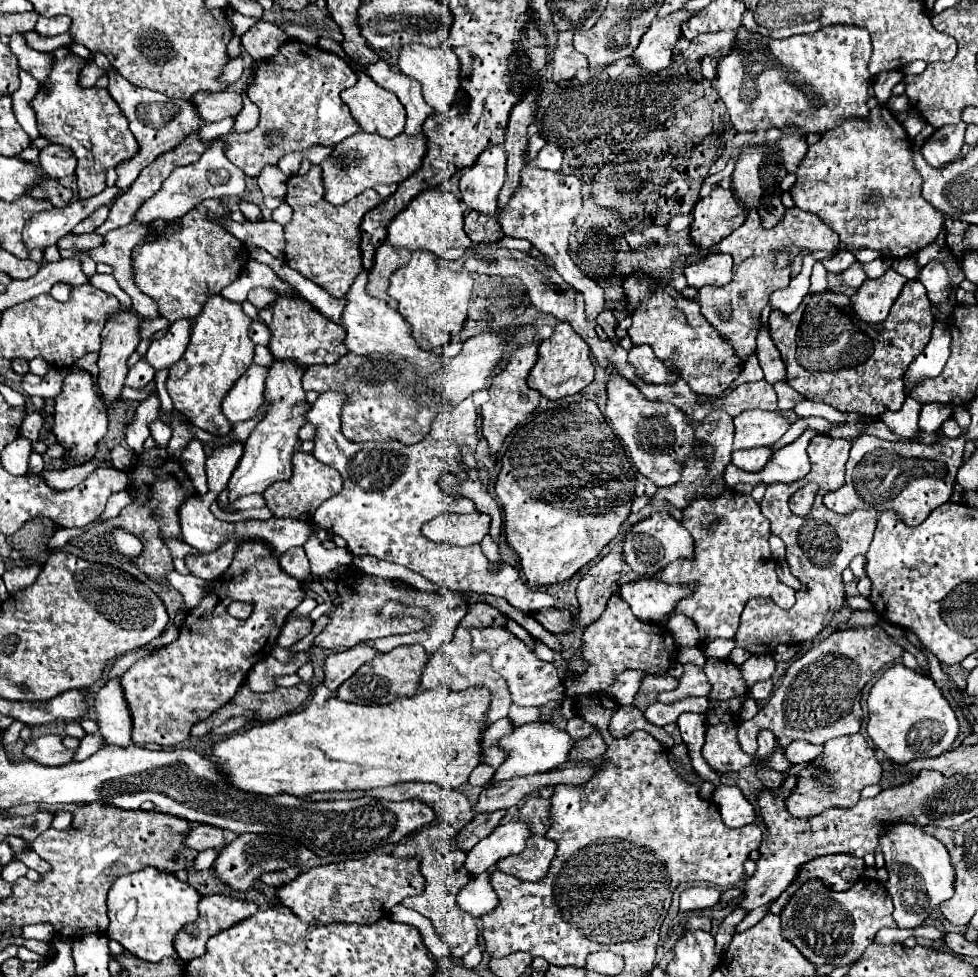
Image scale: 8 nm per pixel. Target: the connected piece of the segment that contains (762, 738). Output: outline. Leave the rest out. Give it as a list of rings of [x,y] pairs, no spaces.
[[[761,731],[759,733],[759,751],[757,751],[757,757],[771,755],[773,749],[775,749],[775,735],[771,731]]]

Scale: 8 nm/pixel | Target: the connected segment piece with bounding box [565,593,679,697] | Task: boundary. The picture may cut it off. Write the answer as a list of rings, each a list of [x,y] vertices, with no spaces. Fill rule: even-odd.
[[[617,593],[611,595],[605,613],[583,631],[581,641],[581,661],[585,665],[585,671],[571,679],[565,679],[565,697],[577,697],[581,693],[601,693],[615,681],[619,673],[627,669],[667,673],[679,655],[679,647],[673,643],[669,631],[657,623],[641,623]]]

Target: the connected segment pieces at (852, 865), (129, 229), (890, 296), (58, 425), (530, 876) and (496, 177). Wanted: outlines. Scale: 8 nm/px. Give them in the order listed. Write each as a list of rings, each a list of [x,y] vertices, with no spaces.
[[[825,855],[821,859],[811,859],[801,867],[797,879],[775,899],[771,905],[773,914],[779,915],[783,905],[791,899],[791,895],[801,887],[801,883],[809,879],[817,879],[825,883],[825,887],[833,891],[847,891],[855,881],[859,881],[865,873],[863,859],[853,859],[853,855]]]
[[[129,223],[125,227],[113,229],[105,235],[105,243],[101,247],[95,247],[93,251],[75,251],[85,253],[97,263],[107,263],[113,267],[113,277],[121,285],[121,289],[129,297],[137,297],[137,285],[133,283],[133,275],[127,275],[127,269],[131,267],[131,249],[135,243],[139,243],[145,237],[147,225],[143,223]]]
[[[893,269],[885,271],[879,279],[867,279],[855,295],[851,295],[851,307],[857,313],[857,317],[865,323],[877,325],[883,323],[887,317],[893,301],[901,293],[901,287],[907,279],[895,273]]]
[[[89,371],[69,373],[63,383],[63,393],[55,399],[55,423],[53,433],[57,441],[69,451],[67,461],[71,463],[85,463],[89,461],[95,451],[99,439],[107,433],[107,407],[97,391],[97,383]]]
[[[547,837],[529,839],[525,851],[521,855],[509,855],[501,861],[497,861],[497,869],[503,873],[509,873],[521,881],[539,881],[545,877],[549,863],[555,855],[557,845]]]
[[[503,147],[485,149],[473,167],[465,169],[461,177],[461,201],[467,209],[483,215],[495,215],[497,193],[505,181],[507,155]]]

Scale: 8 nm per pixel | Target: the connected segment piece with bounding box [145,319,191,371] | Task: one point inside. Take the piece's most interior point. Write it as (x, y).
(163, 352)

